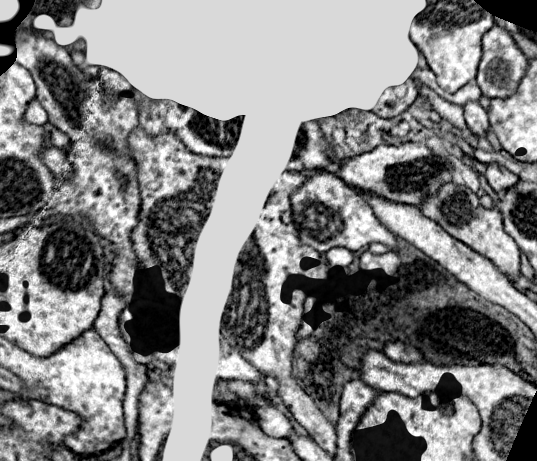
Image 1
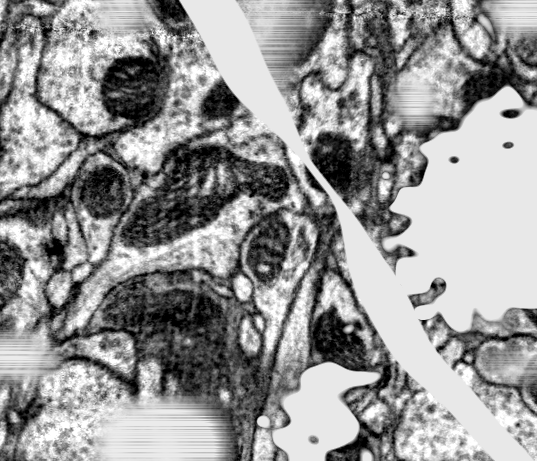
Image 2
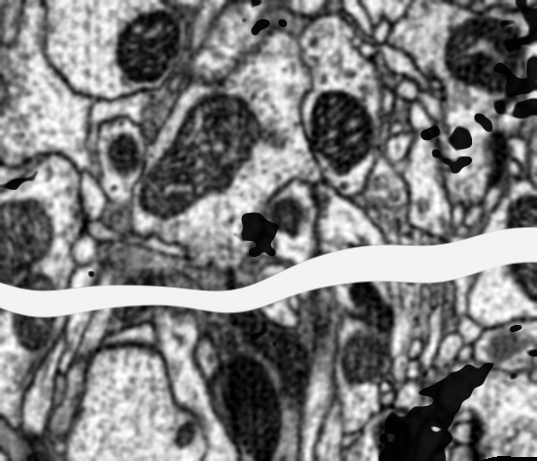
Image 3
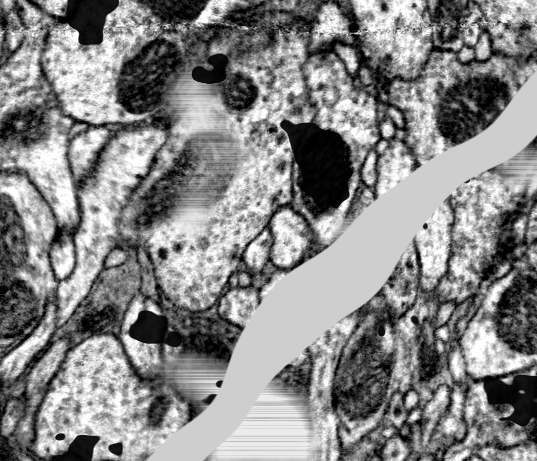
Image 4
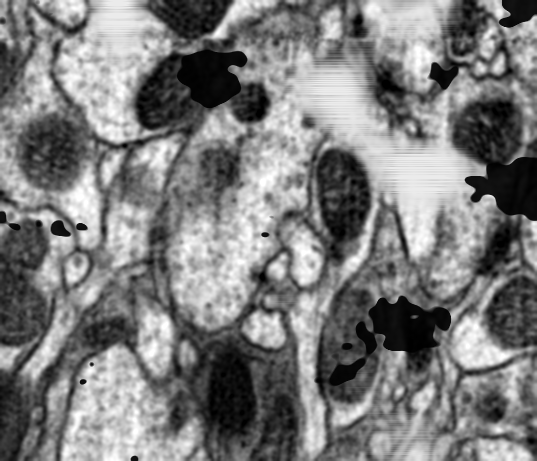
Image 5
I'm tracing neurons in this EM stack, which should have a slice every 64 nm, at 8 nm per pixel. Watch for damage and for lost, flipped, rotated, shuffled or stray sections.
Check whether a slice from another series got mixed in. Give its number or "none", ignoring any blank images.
none

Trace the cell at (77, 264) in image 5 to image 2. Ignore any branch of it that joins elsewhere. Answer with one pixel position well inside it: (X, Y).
(59, 290)

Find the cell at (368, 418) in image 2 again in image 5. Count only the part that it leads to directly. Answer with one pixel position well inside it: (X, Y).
(380, 447)

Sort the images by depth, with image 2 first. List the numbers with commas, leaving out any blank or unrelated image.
2, 1, 3, 4, 5

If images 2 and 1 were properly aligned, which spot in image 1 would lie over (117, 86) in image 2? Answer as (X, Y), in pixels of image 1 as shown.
(58, 276)

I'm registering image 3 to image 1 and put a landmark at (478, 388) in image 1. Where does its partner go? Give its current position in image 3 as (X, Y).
(212, 460)

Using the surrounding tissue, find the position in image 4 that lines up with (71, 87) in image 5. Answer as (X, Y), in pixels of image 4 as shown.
(57, 74)

